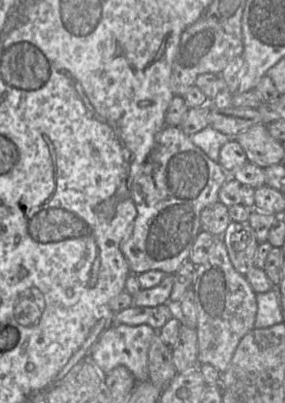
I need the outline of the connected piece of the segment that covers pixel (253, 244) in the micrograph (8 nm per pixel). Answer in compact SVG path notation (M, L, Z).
M231 221L221 236L235 270L246 276L255 267L255 254L259 243L254 230L245 223Z

